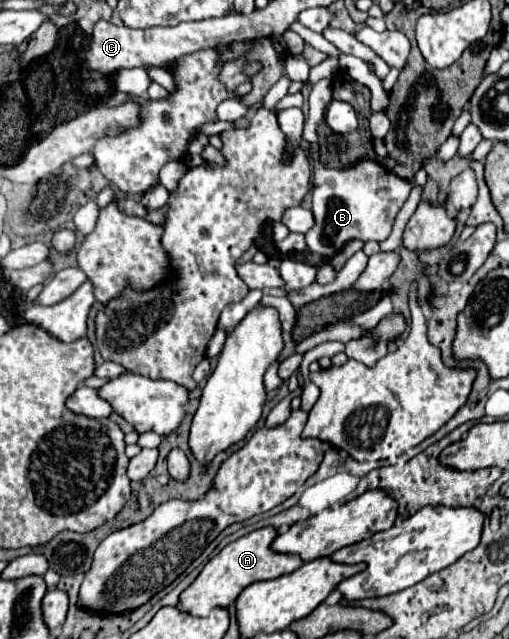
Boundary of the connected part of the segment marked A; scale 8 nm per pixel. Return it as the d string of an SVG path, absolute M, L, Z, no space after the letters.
M263 527L257 531L251 531L243 535L241 539L229 543L223 547L197 575L197 579L181 593L179 599L179 609L191 615L207 617L213 607L229 607L239 593L255 583L255 581L265 581L265 579L275 579L287 573L293 573L303 565L303 559L299 555L289 555L289 553L277 553L271 549L271 543L277 537L275 527Z

